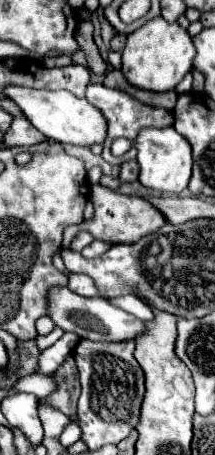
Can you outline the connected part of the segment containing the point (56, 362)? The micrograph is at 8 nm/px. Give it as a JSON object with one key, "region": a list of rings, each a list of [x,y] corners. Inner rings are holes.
{"region":[[[63,333],[63,337],[57,343],[53,343],[51,347],[47,347],[45,351],[39,353],[35,373],[55,373],[63,365],[63,361],[73,353],[77,341],[79,341],[77,335]]]}

